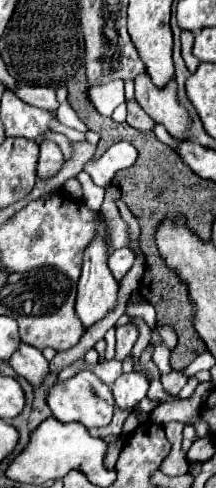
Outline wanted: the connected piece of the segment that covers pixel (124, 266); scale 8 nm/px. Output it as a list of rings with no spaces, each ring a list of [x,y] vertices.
[[[129,247],[123,249],[115,249],[109,257],[109,265],[111,265],[111,273],[117,277],[117,281],[133,267],[135,263],[135,253]]]

